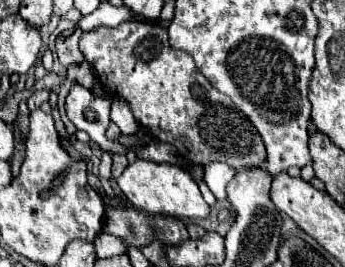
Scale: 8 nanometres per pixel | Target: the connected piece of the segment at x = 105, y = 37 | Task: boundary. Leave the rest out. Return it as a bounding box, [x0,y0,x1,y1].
[79,20,265,168]

